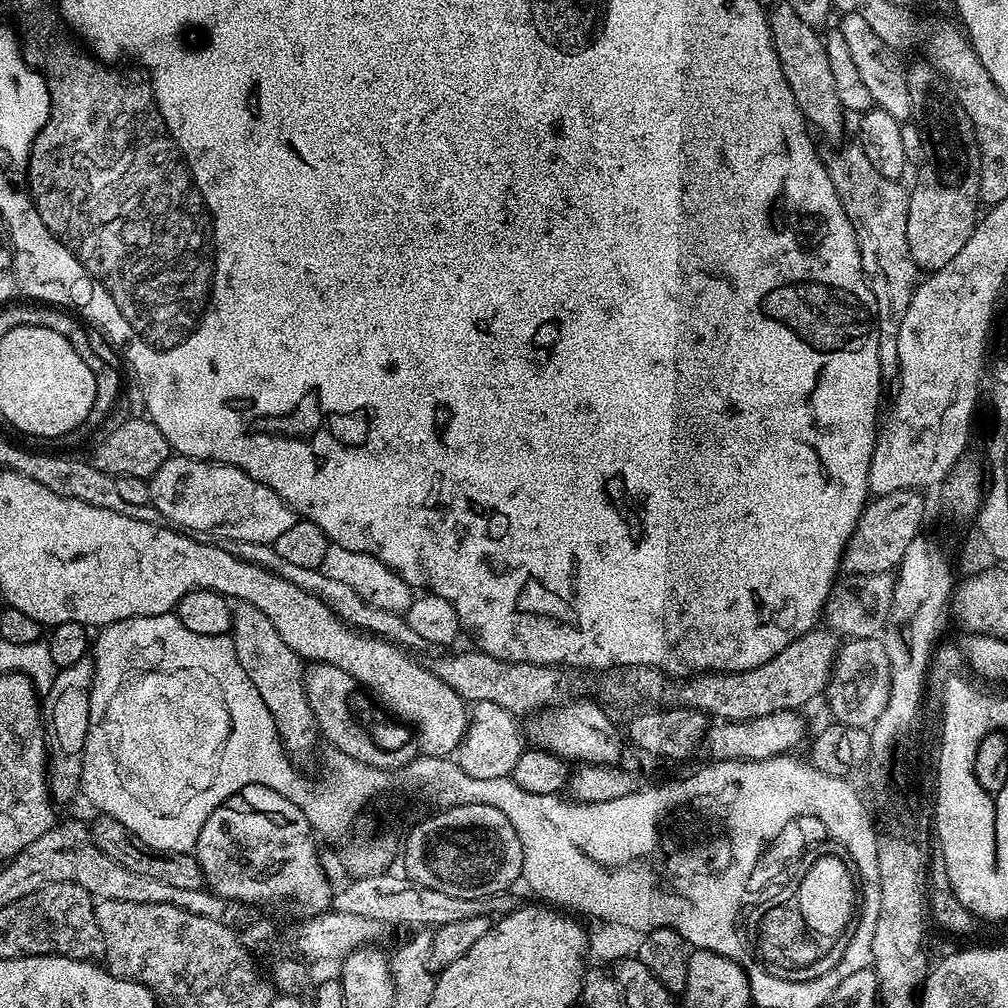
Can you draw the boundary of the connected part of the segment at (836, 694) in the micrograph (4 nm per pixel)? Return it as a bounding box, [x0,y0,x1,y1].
[826,636,890,728]

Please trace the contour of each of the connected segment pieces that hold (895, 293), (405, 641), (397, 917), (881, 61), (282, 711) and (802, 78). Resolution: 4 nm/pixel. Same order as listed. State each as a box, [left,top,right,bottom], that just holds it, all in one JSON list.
[[826,142,918,380],[219,537,429,650],[332,874,520,928],[838,14,912,122],[230,602,318,758],[767,2,846,140]]

